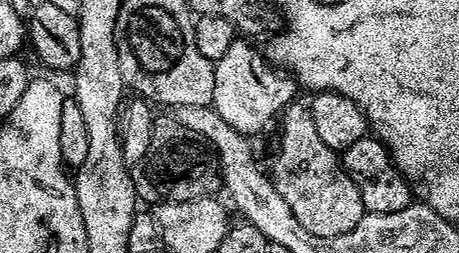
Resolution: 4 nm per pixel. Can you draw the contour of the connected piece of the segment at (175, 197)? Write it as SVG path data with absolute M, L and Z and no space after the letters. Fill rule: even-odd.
M157 115L154 135L150 137L150 150L132 172L136 194L145 205L186 202L203 196L216 196L221 191L220 160L215 150L200 139L194 130L186 130L171 115Z

